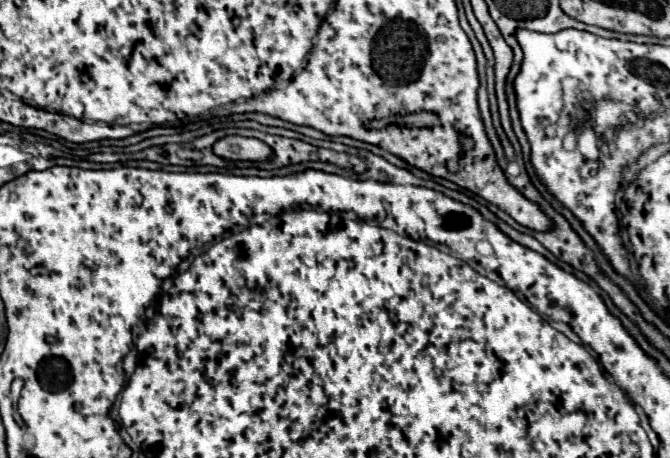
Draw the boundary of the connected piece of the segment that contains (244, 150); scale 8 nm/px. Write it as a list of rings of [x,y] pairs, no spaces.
[[[224,136],[212,146],[212,152],[224,160],[266,162],[274,158],[274,150],[266,142],[244,136]]]

